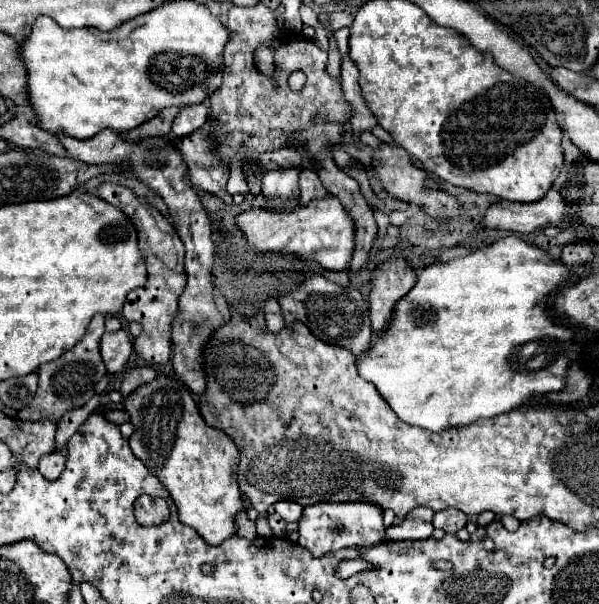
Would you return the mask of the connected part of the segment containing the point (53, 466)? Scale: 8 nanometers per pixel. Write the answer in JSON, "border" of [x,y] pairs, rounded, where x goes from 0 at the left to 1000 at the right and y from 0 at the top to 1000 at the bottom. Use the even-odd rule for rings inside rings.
{"border":[[[88,747],[88,750],[82,750],[82,753],[75,753],[75,757],[68,757],[65,760],[65,783],[75,790],[75,793],[82,793],[82,796],[92,796],[92,793],[98,793],[98,786],[105,783],[105,773],[109,773],[109,757],[105,757],[105,750],[98,750],[98,747]]]}

